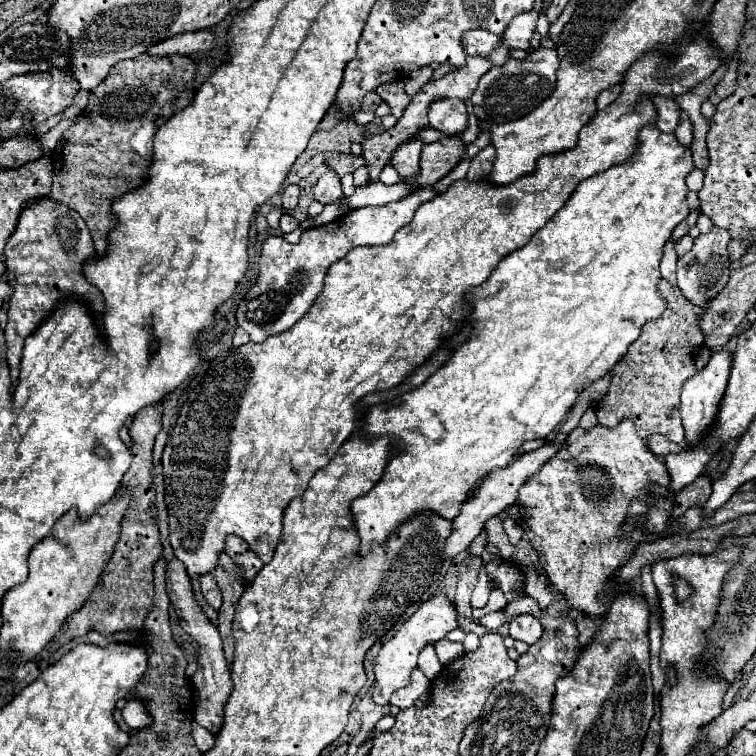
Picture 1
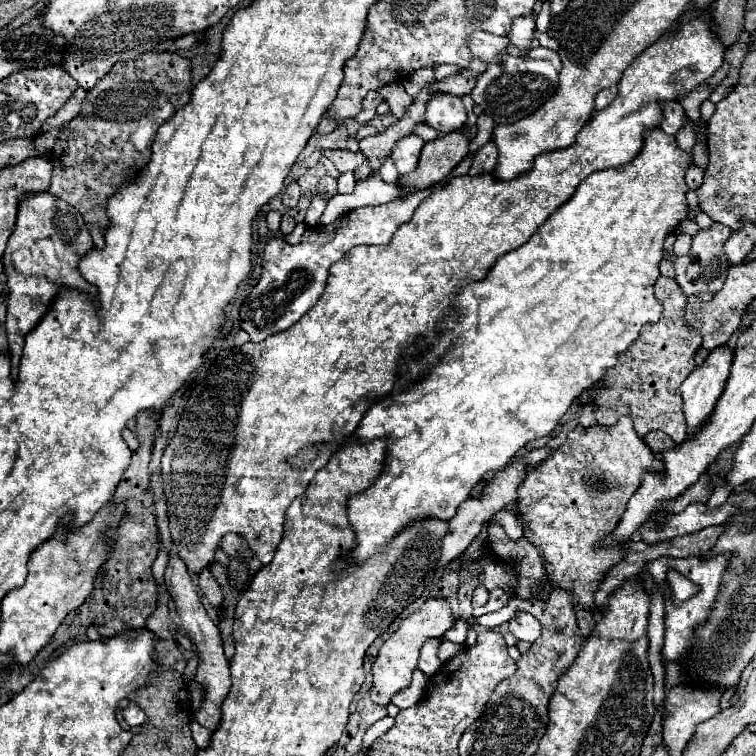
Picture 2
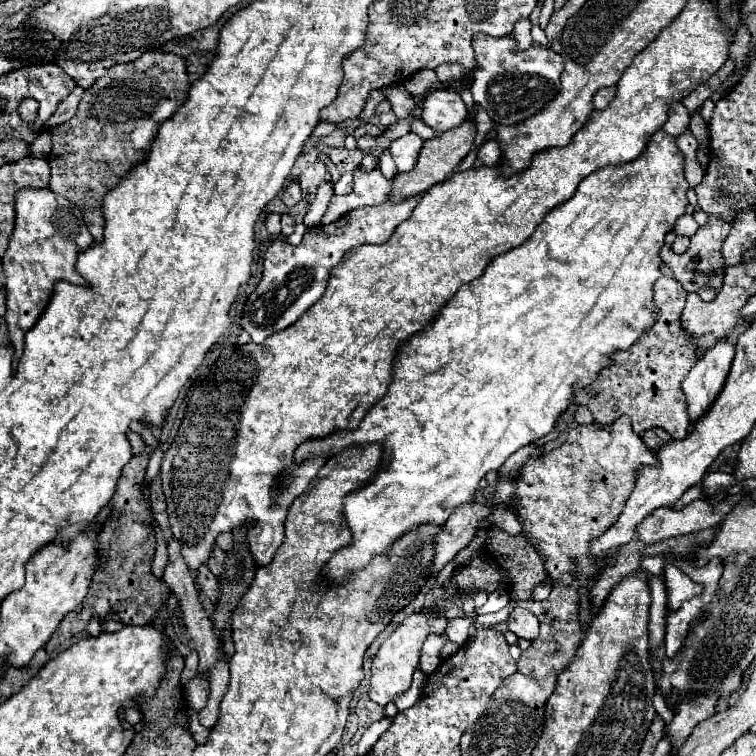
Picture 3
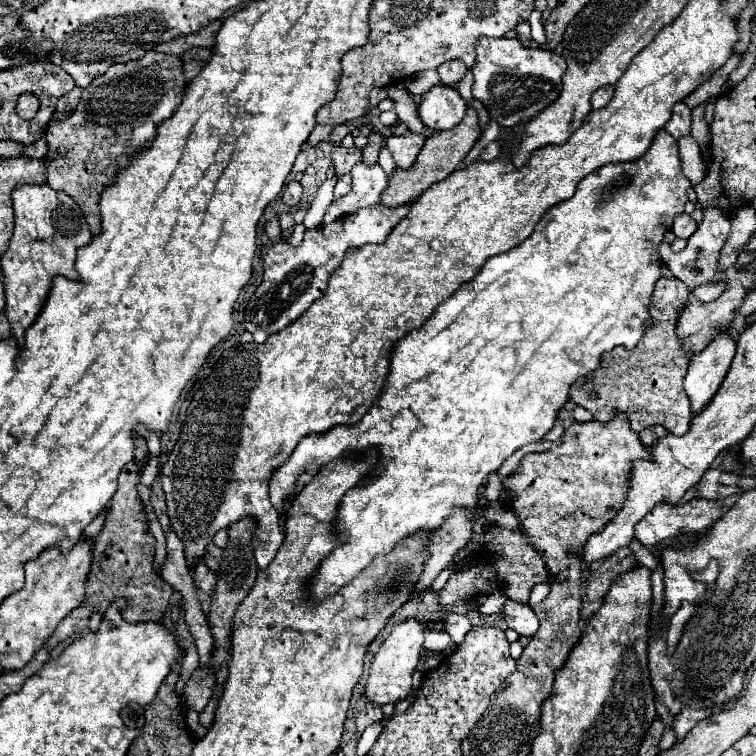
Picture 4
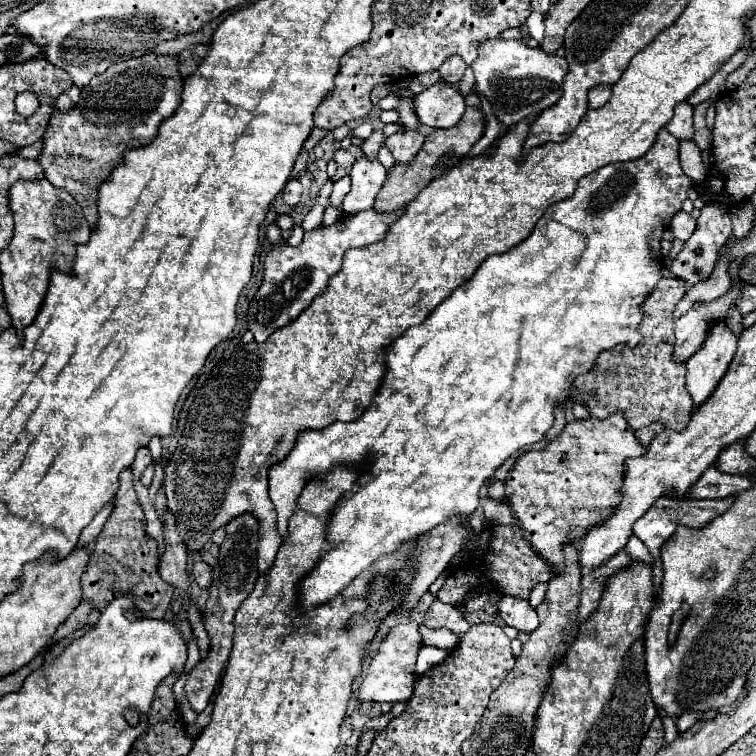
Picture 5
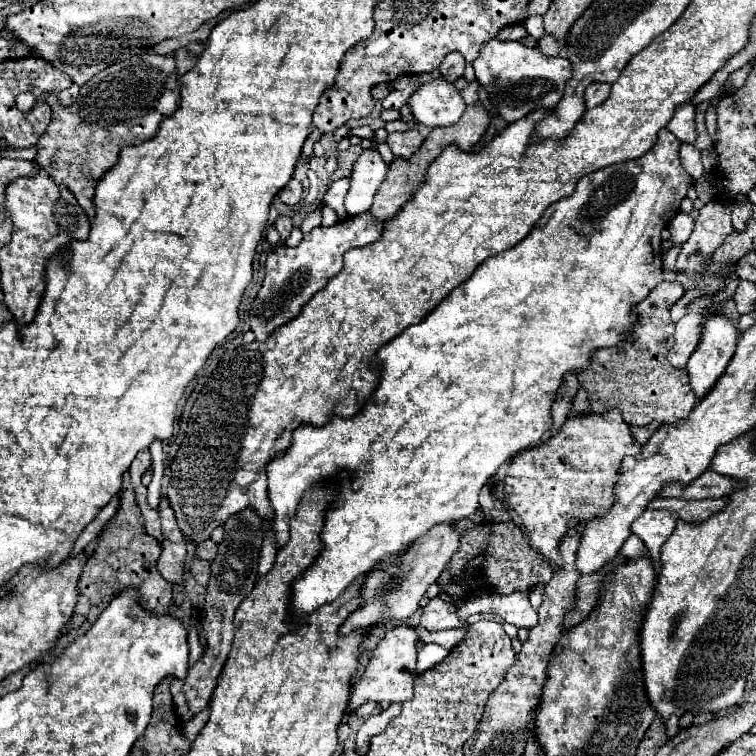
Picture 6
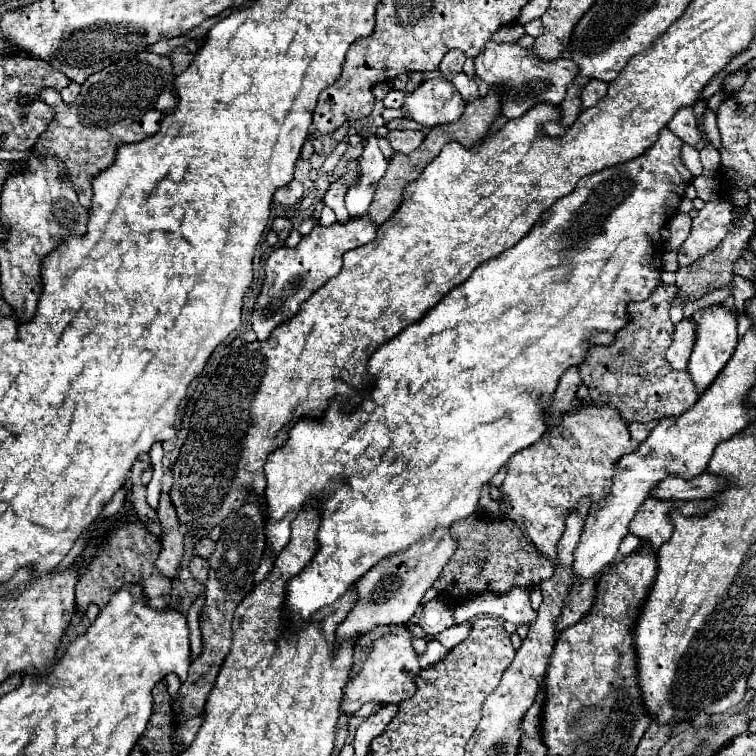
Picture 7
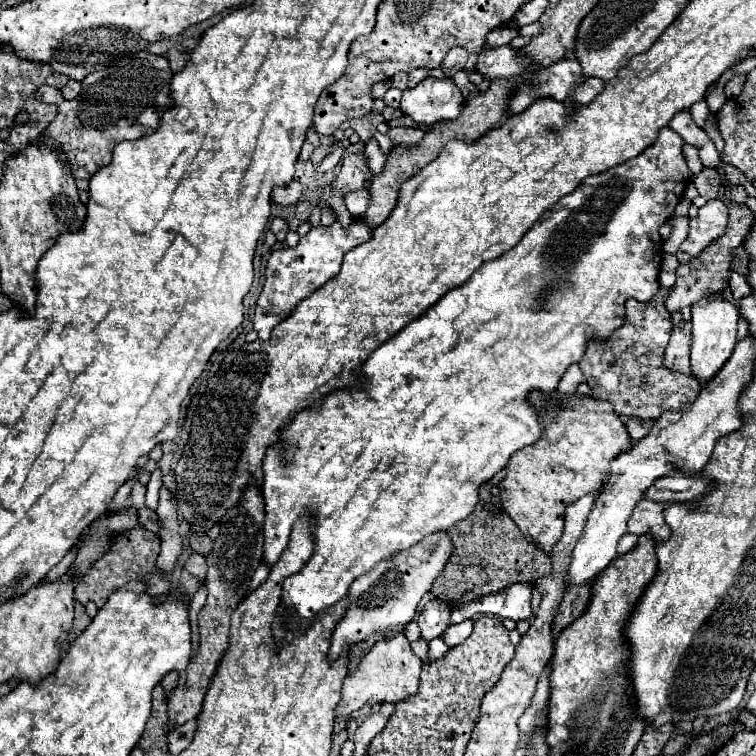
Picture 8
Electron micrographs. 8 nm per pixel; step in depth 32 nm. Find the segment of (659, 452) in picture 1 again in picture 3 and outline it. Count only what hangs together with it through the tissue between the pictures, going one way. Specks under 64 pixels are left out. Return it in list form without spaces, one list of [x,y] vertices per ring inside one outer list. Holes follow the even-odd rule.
[[[650,428],[640,438],[650,450],[654,450],[654,448],[658,448],[658,444],[662,444],[662,440],[670,440],[670,434],[662,428]]]

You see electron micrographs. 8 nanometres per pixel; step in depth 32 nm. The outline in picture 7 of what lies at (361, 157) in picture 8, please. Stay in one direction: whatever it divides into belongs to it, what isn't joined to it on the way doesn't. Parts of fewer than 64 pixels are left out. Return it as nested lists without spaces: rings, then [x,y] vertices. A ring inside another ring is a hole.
[[[350,158],[348,162],[346,162],[346,170],[344,170],[344,174],[338,178],[340,182],[344,182],[348,188],[352,188],[352,186],[356,186],[358,184],[358,168],[360,168],[360,164],[358,164],[358,158]]]

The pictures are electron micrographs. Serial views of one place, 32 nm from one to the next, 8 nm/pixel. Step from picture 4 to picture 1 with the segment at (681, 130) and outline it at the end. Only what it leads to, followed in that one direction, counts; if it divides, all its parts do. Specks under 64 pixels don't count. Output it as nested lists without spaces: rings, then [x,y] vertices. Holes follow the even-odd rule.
[[[654,98],[656,110],[658,110],[658,122],[656,126],[662,132],[674,132],[680,124],[680,106],[672,98]]]

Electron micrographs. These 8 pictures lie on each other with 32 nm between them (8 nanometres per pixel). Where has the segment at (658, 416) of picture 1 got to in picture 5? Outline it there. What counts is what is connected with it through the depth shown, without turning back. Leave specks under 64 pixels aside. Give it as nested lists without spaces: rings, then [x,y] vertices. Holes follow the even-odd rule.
[[[662,278],[648,300],[644,302],[644,320],[638,326],[638,332],[642,334],[642,340],[636,344],[636,348],[628,346],[616,346],[612,350],[604,350],[598,354],[598,360],[594,368],[586,374],[580,374],[576,378],[578,392],[584,392],[584,404],[590,408],[590,414],[596,418],[606,418],[610,412],[622,412],[626,422],[632,426],[632,430],[638,430],[642,426],[648,426],[652,422],[660,422],[670,428],[682,428],[686,420],[690,420],[690,412],[694,408],[694,400],[690,392],[686,390],[686,368],[680,364],[674,364],[670,360],[674,350],[674,322],[672,322],[672,308],[680,302],[680,298],[686,294],[686,284],[680,284],[678,278]]]

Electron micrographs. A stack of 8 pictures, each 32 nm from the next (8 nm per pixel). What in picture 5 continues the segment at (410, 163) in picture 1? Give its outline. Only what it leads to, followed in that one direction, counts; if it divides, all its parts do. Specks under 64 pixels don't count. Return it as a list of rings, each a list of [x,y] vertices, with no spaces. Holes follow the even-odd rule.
[[[404,130],[404,132],[396,132],[396,134],[388,136],[384,144],[394,154],[394,160],[404,164],[404,162],[410,162],[416,156],[416,152],[422,148],[424,140],[426,138],[420,130]]]

